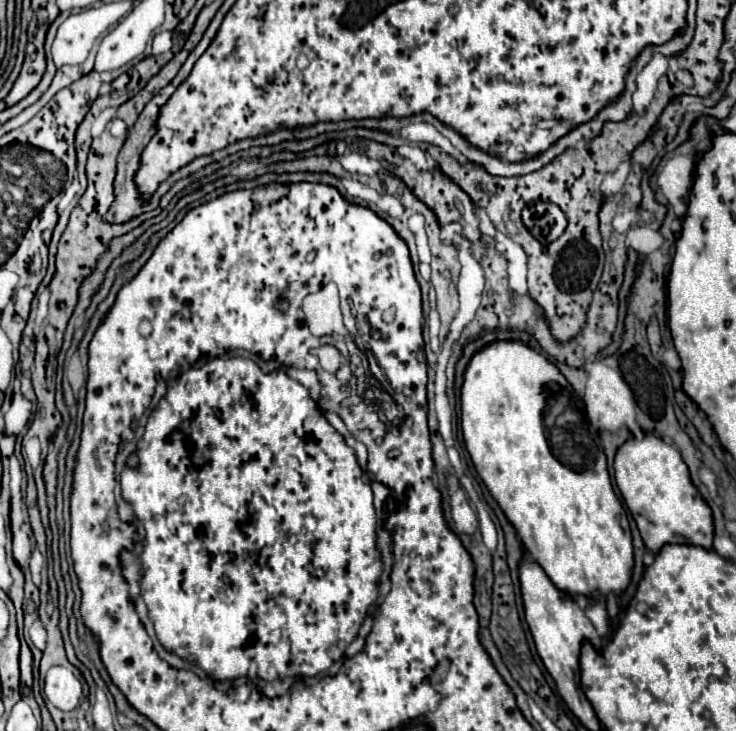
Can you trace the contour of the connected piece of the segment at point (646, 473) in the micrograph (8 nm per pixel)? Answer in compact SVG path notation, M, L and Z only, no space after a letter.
M645 434L641 440L631 436L617 448L613 468L617 488L637 522L645 546L651 552L657 552L665 544L713 546L711 508L691 484L687 466L675 446L663 442L655 434Z

